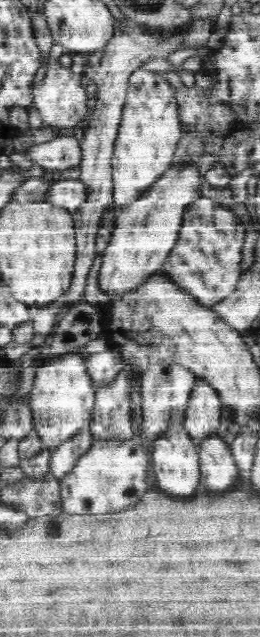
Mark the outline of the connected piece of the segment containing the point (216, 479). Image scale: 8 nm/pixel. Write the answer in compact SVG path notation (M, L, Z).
M217 435L198 445L201 489L205 493L236 489L240 483L238 466L234 463L229 445Z

